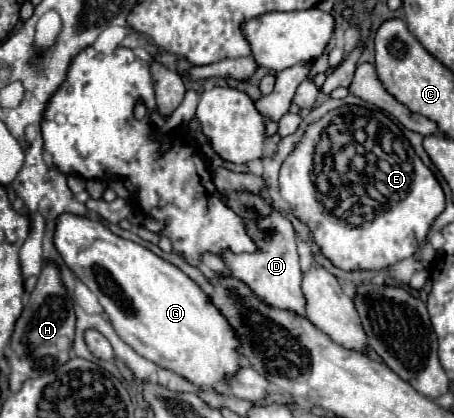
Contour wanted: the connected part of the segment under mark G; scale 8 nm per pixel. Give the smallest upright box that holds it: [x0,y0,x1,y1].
[53,213,239,387]

